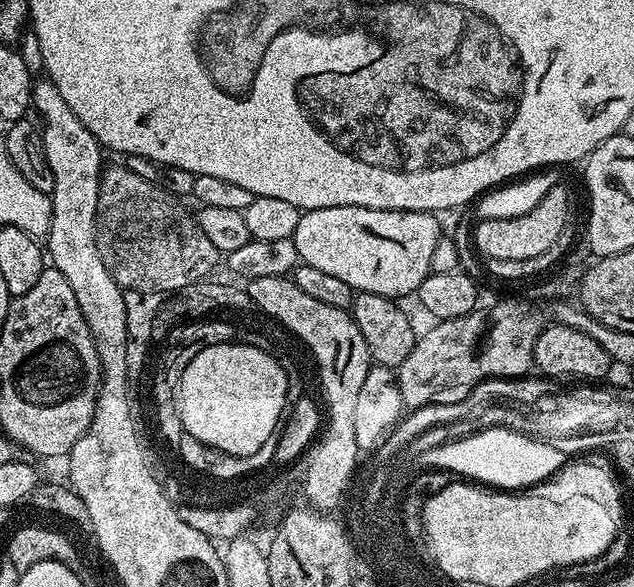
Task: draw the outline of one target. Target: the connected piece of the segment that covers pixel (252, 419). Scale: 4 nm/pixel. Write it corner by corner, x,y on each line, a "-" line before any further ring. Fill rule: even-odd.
245,343
204,346
189,361
177,390
177,418
183,422
182,430
205,445
235,455
256,453
271,435
276,434
287,406
287,373
282,362
272,352

